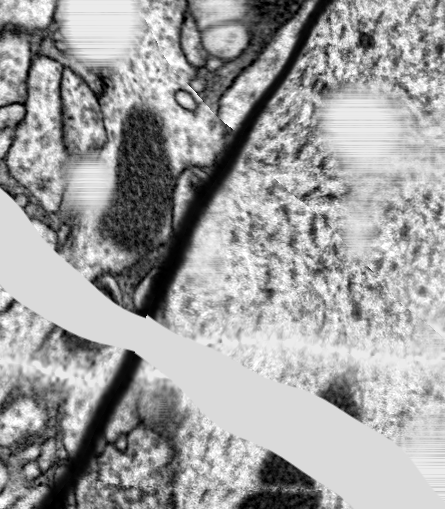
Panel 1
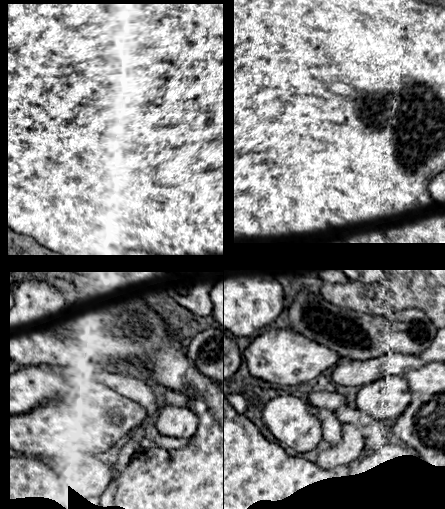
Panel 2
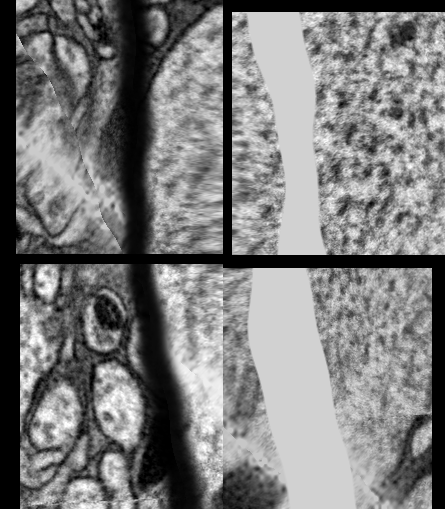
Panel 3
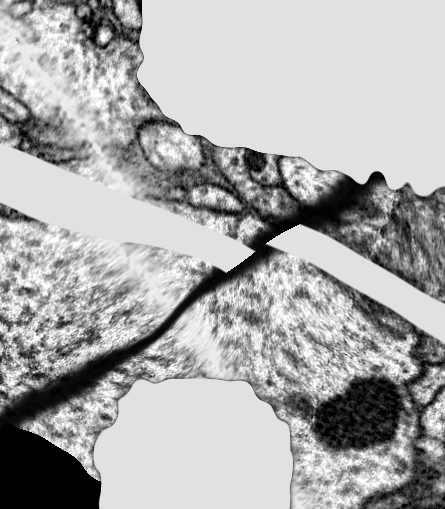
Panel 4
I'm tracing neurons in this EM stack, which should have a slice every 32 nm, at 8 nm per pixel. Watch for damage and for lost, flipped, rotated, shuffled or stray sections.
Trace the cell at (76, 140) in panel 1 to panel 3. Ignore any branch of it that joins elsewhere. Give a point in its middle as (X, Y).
(74, 60)

